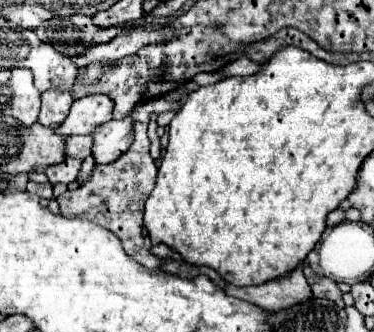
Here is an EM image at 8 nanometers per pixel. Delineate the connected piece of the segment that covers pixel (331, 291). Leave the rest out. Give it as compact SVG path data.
M319 278L315 284L313 284L313 296L315 298L327 298L335 304L343 304L341 300L341 290L337 288L337 282L329 280L329 278Z

